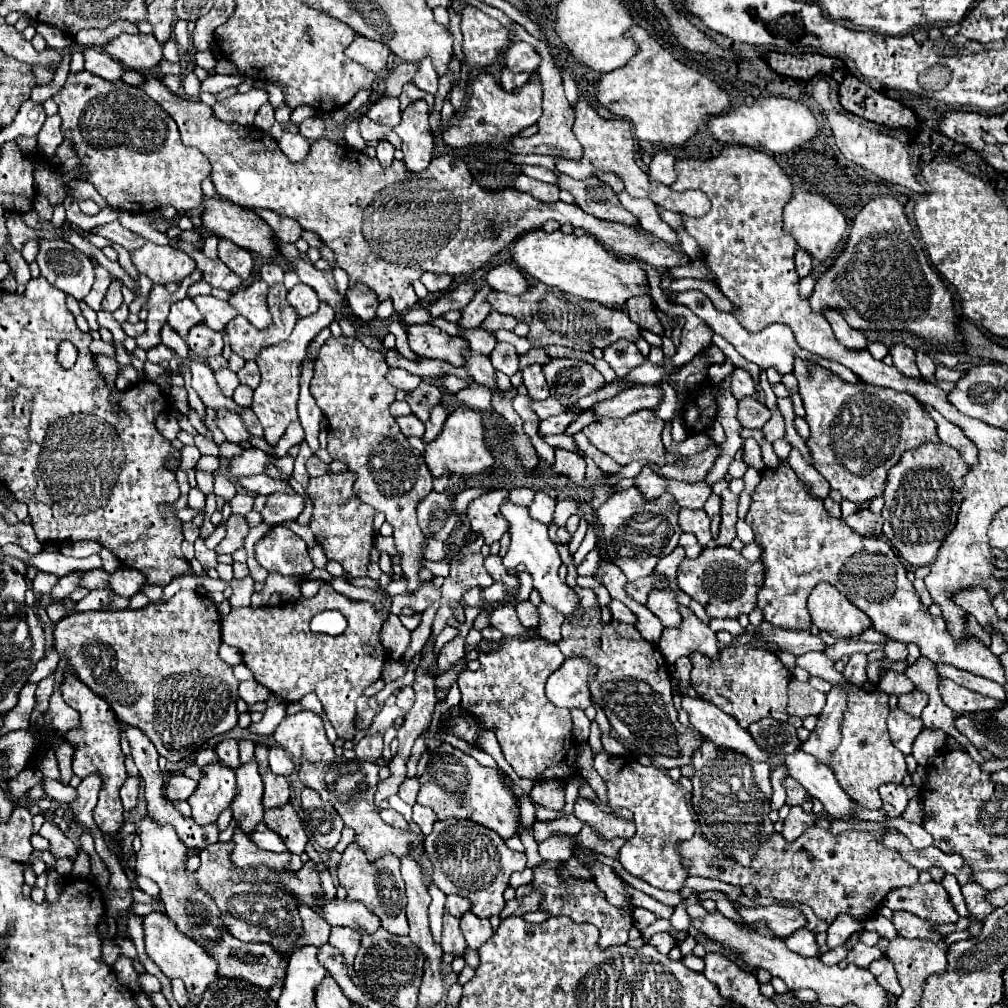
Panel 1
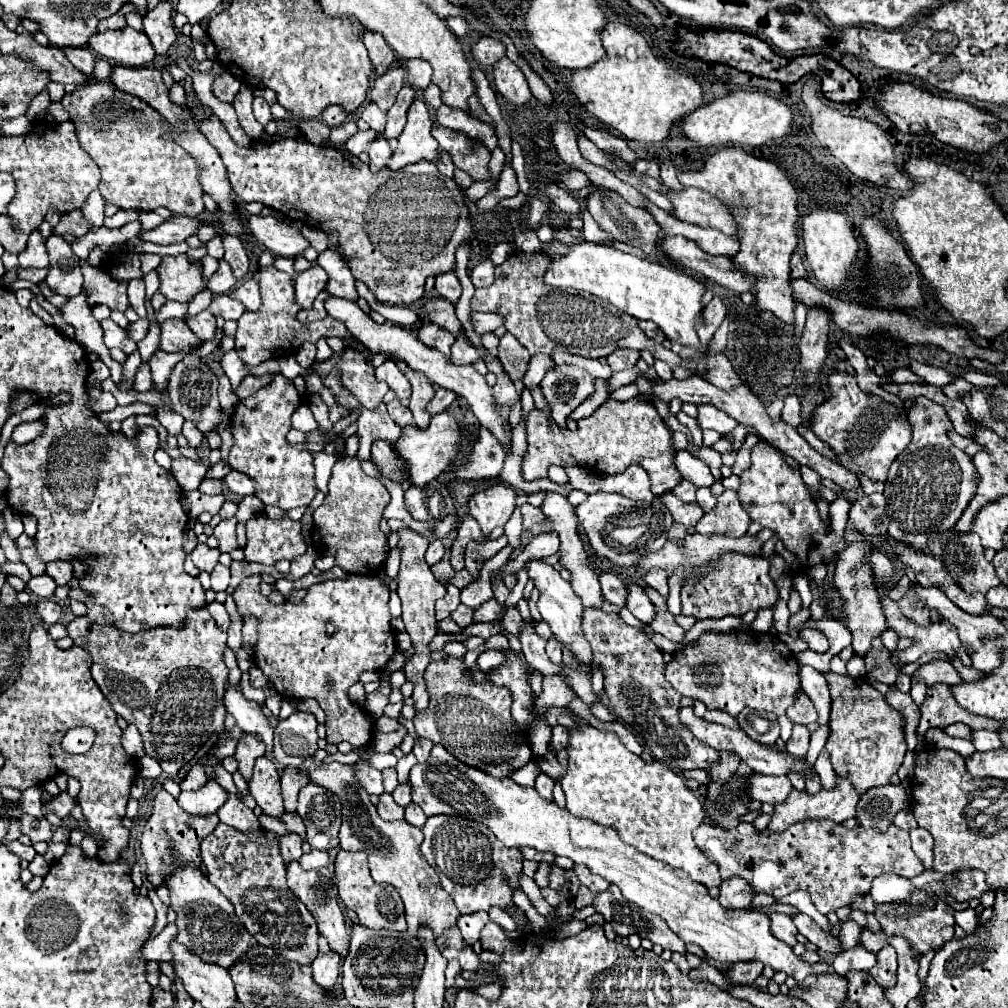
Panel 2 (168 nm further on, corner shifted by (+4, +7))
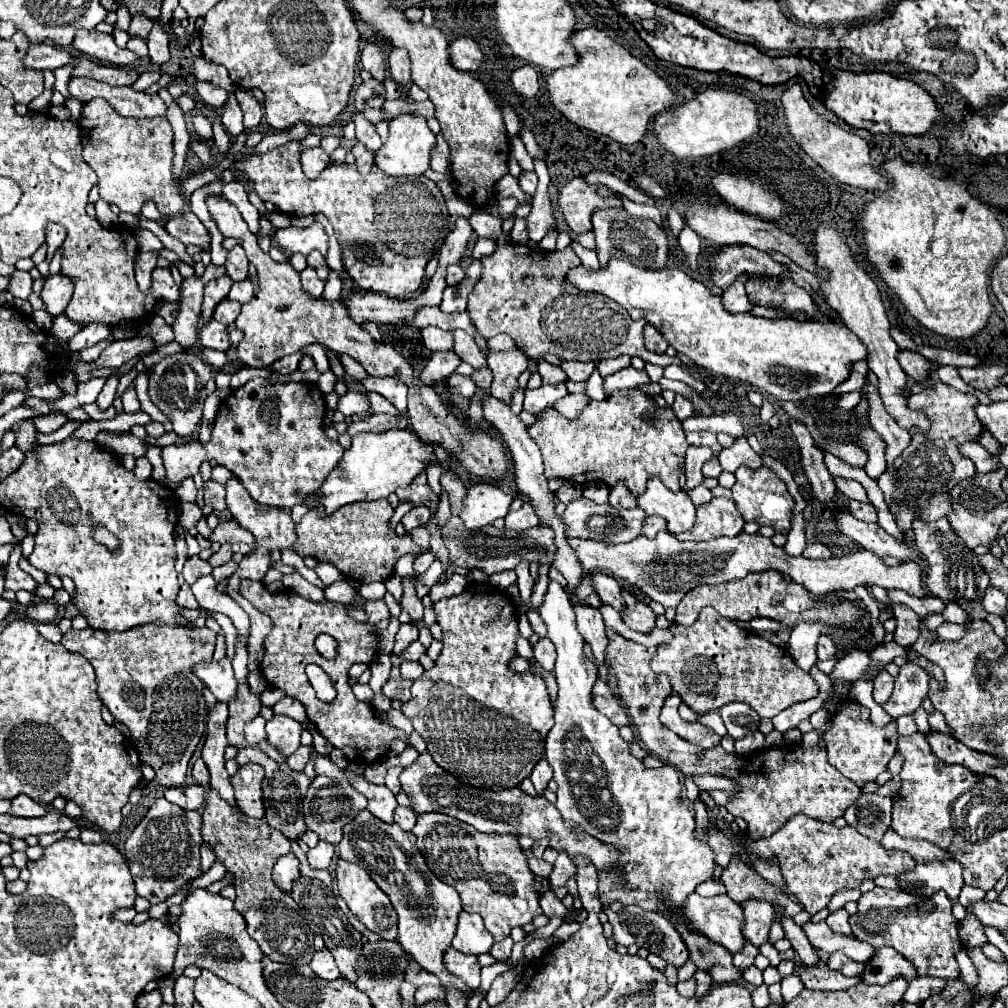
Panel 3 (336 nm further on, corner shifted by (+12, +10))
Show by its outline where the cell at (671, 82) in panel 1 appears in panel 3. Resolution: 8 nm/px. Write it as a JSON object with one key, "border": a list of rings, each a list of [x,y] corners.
{"border":[[[588,27],[576,31],[572,43],[580,55],[580,63],[552,71],[546,79],[546,87],[554,107],[578,127],[586,127],[622,145],[630,145],[646,135],[648,123],[658,113],[664,113],[676,103],[672,87],[602,29]]]}

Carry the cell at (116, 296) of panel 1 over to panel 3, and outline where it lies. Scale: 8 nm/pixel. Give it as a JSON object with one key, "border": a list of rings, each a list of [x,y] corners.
{"border":[[[58,315],[58,317],[54,319],[54,325],[52,325],[52,329],[50,329],[50,335],[68,341],[68,339],[70,339],[74,333],[78,333],[80,329],[82,329],[80,323],[70,321],[66,315]]]}

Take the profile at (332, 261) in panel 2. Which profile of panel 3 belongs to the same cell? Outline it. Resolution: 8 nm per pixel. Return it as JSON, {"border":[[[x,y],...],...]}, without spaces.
{"border":[[[312,251],[312,253],[308,255],[308,265],[314,267],[314,269],[318,271],[318,277],[320,277],[322,281],[328,279],[328,271],[330,271],[330,267],[328,267],[324,255],[320,255],[320,251]]]}

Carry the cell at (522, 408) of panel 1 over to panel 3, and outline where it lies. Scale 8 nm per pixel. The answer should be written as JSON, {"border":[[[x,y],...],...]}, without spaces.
{"border":[[[638,389],[614,391],[604,401],[590,401],[582,411],[582,415],[574,421],[568,421],[556,409],[548,407],[548,411],[542,411],[540,415],[536,415],[536,423],[528,427],[528,433],[542,451],[546,479],[558,477],[580,485],[586,481],[604,481],[606,485],[614,485],[618,479],[624,479],[628,489],[634,495],[640,495],[640,491],[644,491],[646,487],[646,481],[652,479],[652,475],[656,475],[670,491],[674,493],[680,491],[678,465],[684,459],[684,453],[688,449],[682,425],[670,407],[660,409],[650,395],[644,395]]]}

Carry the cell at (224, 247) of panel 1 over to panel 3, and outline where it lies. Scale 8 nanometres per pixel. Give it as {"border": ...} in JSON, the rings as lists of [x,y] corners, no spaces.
{"border":[[[236,245],[234,249],[228,251],[228,259],[226,259],[226,271],[232,277],[232,281],[240,281],[246,277],[248,271],[248,259],[244,255],[244,249],[240,245]]]}

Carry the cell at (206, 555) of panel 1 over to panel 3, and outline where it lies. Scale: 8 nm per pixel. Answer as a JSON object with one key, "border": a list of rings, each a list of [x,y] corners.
{"border":[[[198,555],[188,557],[188,561],[184,563],[184,569],[182,569],[182,577],[186,579],[186,583],[188,583],[188,585],[192,585],[198,577],[208,575],[208,573],[212,573],[212,565],[210,565],[208,561],[200,559]]]}

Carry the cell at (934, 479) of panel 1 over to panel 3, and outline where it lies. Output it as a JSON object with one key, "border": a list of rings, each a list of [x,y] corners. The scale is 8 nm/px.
{"border":[[[910,379],[908,385],[912,385],[910,389],[914,391],[908,397],[908,407],[924,411],[930,419],[930,429],[926,433],[914,433],[910,445],[892,465],[892,471],[886,469],[878,479],[886,505],[896,517],[896,525],[902,533],[906,529],[912,529],[912,521],[918,517],[924,519],[924,523],[930,523],[946,517],[948,511],[952,511],[950,489],[962,479],[974,477],[976,473],[972,461],[958,453],[958,443],[976,441],[976,437],[984,429],[974,413],[974,405],[978,405],[978,399],[974,395],[960,393],[952,385],[946,385],[938,379],[930,387],[918,385],[914,379]]]}

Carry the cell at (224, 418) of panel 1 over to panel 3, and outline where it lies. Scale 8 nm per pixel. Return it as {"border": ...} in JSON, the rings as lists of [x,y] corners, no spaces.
{"border":[[[190,351],[166,357],[158,365],[154,365],[154,373],[150,377],[150,389],[148,389],[150,399],[168,417],[168,421],[174,425],[174,431],[180,437],[188,437],[196,433],[202,419],[204,399],[206,399],[206,381],[210,377],[212,377],[210,365]]]}

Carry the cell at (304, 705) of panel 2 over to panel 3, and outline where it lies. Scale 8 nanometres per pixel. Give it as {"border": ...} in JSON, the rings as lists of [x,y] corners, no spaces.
{"border":[[[284,697],[280,699],[274,707],[274,713],[280,713],[280,715],[288,715],[300,723],[308,723],[308,715],[304,711],[304,705],[298,701],[298,699],[292,699],[292,697]]]}

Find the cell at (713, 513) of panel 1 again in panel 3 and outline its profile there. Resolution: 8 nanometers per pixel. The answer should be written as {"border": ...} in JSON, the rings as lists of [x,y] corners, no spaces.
{"border":[[[698,485],[698,487],[694,487],[690,493],[690,499],[692,499],[692,503],[696,505],[696,507],[700,507],[702,503],[708,503],[708,499],[712,499],[712,493],[710,493],[710,489],[706,489],[704,485]]]}

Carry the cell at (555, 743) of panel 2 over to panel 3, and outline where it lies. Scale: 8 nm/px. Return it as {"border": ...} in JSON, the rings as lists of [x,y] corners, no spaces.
{"border":[[[542,757],[542,759],[536,763],[536,767],[534,767],[530,779],[532,779],[534,787],[536,787],[536,793],[542,795],[544,789],[546,789],[546,785],[548,785],[548,781],[552,779],[552,767],[550,767],[550,763],[548,763],[546,757]]]}

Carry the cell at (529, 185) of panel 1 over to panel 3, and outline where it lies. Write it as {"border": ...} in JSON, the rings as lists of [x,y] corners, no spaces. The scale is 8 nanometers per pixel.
{"border":[[[572,179],[560,193],[558,193],[558,207],[564,213],[570,229],[574,233],[582,233],[592,229],[590,215],[592,211],[604,207],[620,207],[618,197],[600,197],[596,193],[596,185],[586,185],[582,179]]]}

